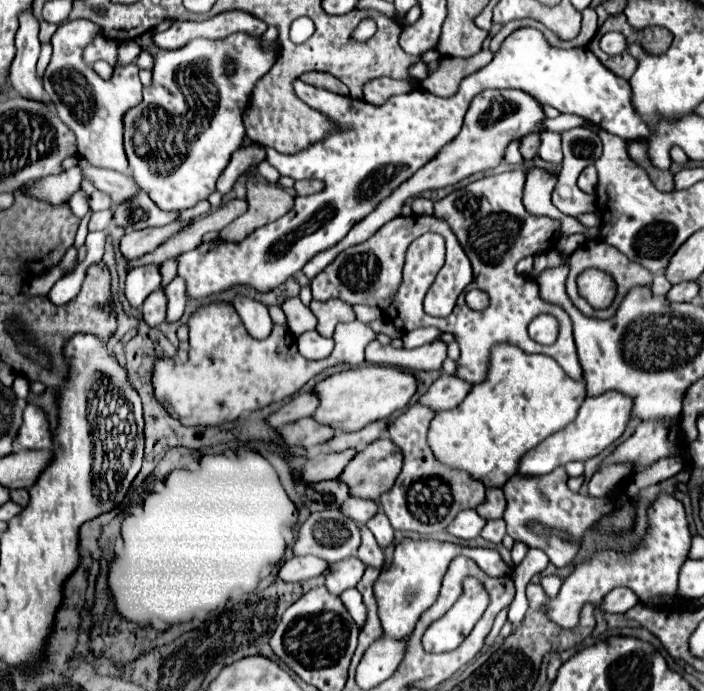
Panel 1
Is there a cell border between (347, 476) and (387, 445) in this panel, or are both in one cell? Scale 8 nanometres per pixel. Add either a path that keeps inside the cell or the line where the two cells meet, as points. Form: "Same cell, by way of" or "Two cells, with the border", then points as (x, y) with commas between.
Same cell, by way of (368, 455)

